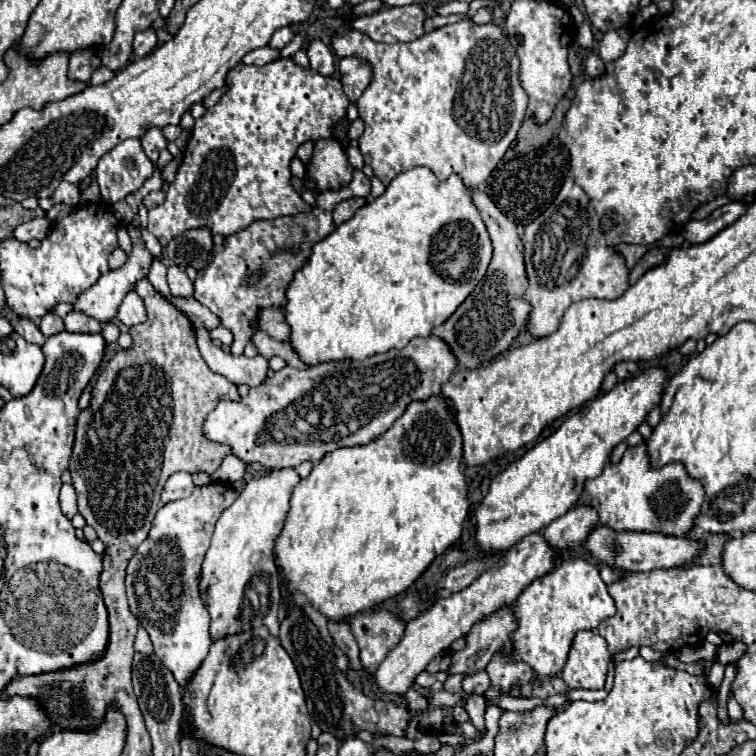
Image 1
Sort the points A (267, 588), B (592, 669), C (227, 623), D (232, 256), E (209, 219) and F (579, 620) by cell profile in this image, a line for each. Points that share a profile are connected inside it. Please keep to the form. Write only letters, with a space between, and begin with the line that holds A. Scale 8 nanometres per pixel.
A C
B
D
E
F

